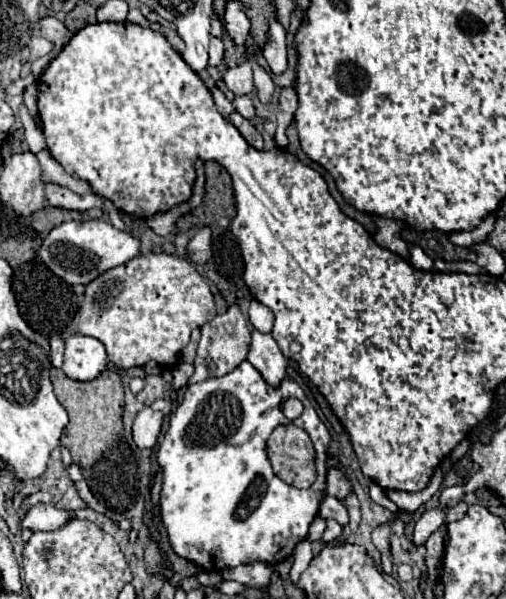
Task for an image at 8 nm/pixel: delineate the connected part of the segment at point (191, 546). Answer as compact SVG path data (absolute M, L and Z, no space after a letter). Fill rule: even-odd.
M244 360L232 372L220 378L208 378L190 386L184 394L182 404L170 418L170 428L160 442L158 464L164 470L164 488L160 498L162 522L166 526L170 544L174 552L186 560L200 564L204 570L220 572L222 568L234 568L238 564L250 564L254 560L276 564L282 560L280 550L292 536L294 540L304 540L310 522L318 514L318 506L326 496L326 460L328 460L330 432L324 422L316 416L304 390L292 378L284 378L278 388L270 386L262 374ZM286 398L298 398L304 404L304 412L296 420L288 420L280 410ZM280 424L294 424L310 434L316 448L316 468L318 478L308 490L298 490L282 482L270 466L266 456L266 440L272 430Z

